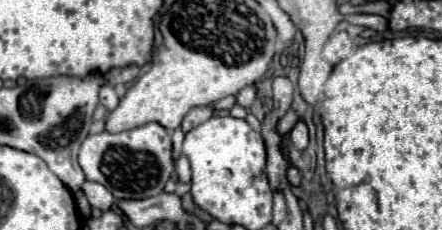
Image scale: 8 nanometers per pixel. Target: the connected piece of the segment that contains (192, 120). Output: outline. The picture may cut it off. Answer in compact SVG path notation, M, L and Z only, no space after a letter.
M208 105L208 107L194 107L194 109L184 117L180 129L182 129L184 133L188 133L192 127L198 127L200 123L208 121L210 117L212 117L212 105Z

